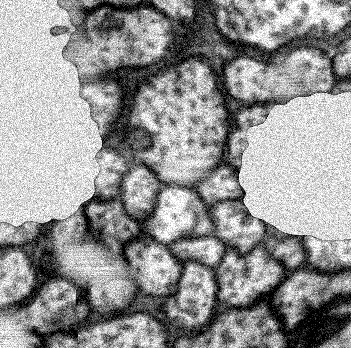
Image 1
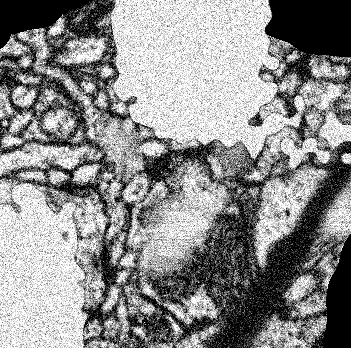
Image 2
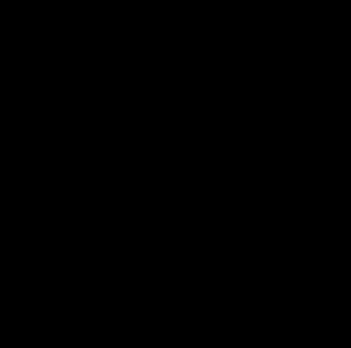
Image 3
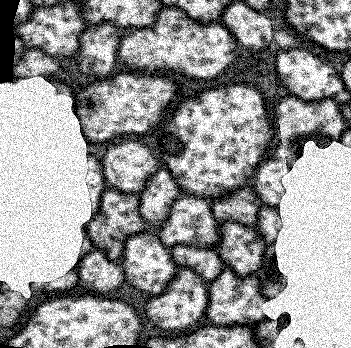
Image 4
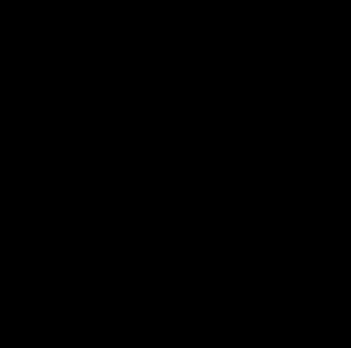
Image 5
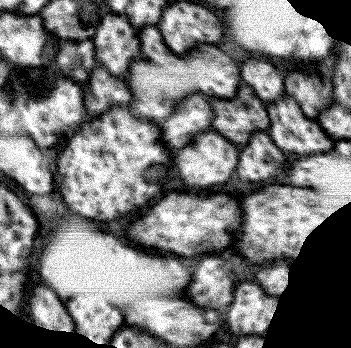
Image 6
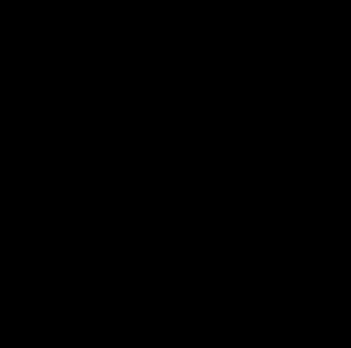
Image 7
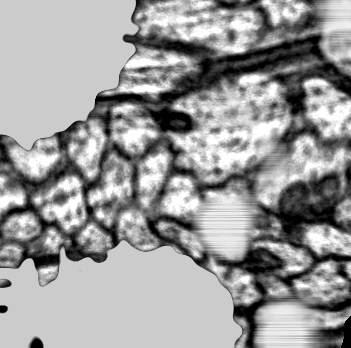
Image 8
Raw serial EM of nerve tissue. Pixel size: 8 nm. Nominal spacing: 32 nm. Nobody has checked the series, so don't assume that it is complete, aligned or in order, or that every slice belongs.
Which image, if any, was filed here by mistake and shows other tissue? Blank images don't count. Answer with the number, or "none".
2

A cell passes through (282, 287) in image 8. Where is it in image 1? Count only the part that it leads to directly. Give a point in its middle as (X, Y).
(292, 253)

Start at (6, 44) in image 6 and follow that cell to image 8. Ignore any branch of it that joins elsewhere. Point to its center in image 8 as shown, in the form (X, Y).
(326, 240)

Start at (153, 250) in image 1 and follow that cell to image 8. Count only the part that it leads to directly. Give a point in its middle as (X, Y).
(140, 240)

